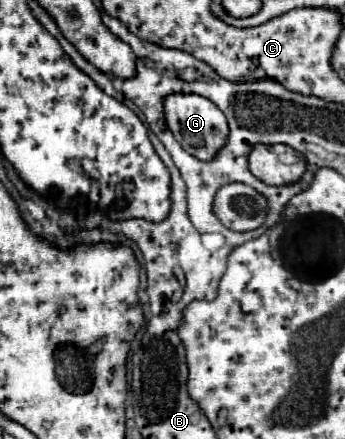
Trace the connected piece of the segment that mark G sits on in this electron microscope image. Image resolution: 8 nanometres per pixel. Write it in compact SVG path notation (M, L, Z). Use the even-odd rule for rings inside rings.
M170 93L164 97L164 117L166 125L172 131L174 139L194 157L198 159L212 159L218 149L224 147L228 125L224 113L206 97L196 93Z

